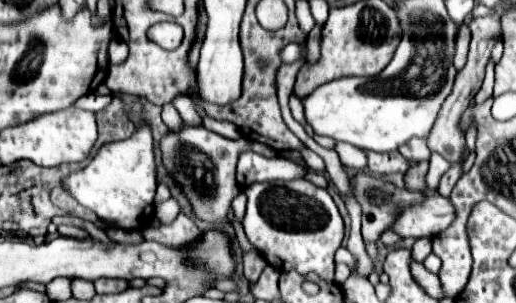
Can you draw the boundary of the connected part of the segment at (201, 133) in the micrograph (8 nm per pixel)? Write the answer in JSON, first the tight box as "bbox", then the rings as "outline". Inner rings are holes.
{"bbox":[159,125,277,223],"outline":[[[183,125],[177,131],[169,131],[159,141],[161,159],[167,169],[167,173],[175,179],[175,183],[181,187],[183,195],[193,207],[195,219],[207,221],[207,223],[229,223],[229,209],[231,201],[241,193],[241,187],[235,179],[235,165],[243,151],[257,151],[261,155],[275,157],[277,153],[267,145],[253,145],[249,139],[225,139],[205,127],[189,127]]]}

